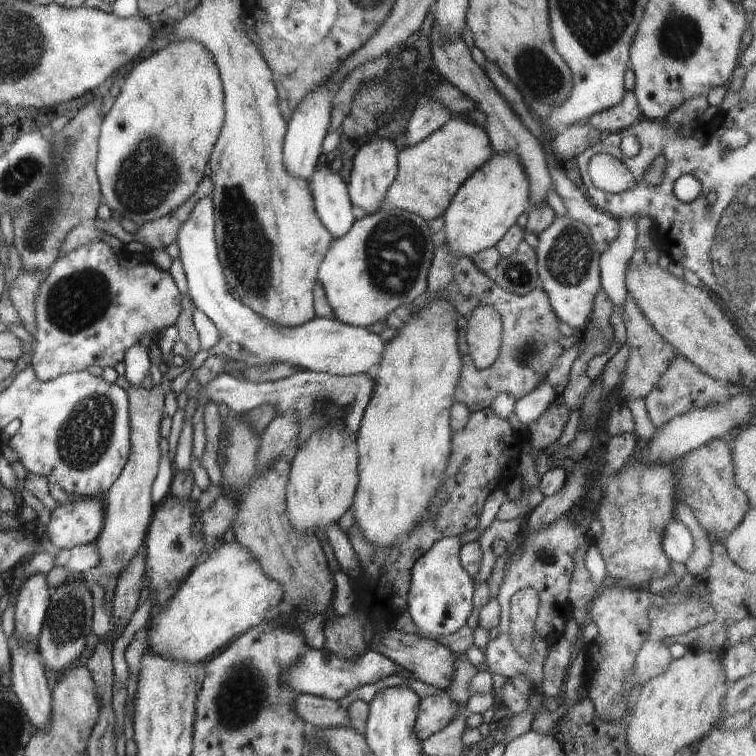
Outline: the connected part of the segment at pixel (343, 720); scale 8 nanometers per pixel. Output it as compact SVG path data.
M300 693L293 702L295 714L309 727L351 726L347 710L338 701Z

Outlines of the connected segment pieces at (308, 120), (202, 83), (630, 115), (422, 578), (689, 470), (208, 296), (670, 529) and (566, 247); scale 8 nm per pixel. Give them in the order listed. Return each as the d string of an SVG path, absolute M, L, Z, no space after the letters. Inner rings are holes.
M330 78L324 85L317 87L311 94L308 94L292 114L291 120L287 124L282 154L282 163L289 176L301 179L306 183L313 178L318 159L324 152L322 149L323 141L330 125L330 102L339 89L340 85L334 85Z
M192 40L174 41L170 46L166 46L160 52L152 54L149 58L144 58L140 64L132 68L132 72L127 78L122 80L120 94L116 97L116 102L112 104L110 112L101 120L101 131L97 141L97 162L96 175L101 191L101 201L112 211L113 219L130 220L143 225L147 221L152 221L158 217L172 213L176 208L184 205L188 198L197 190L200 182L204 178L204 171L209 165L210 152L214 148L214 142L218 138L224 123L224 94L221 79L208 52L201 45Z
M627 92L620 105L592 116L587 122L593 130L607 135L632 127L642 117L633 92Z
M456 536L444 538L436 542L412 568L406 608L416 628L420 633L427 634L430 639L438 640L457 632L465 626L472 613L476 584L460 565L461 546L462 543Z
M713 439L707 444L701 445L699 448L692 450L688 455L678 460L673 466L675 468L675 470L673 470L673 473L675 472L676 476L680 479L680 484L678 484L677 486L680 486L681 491L678 491L677 493L682 493L681 495L677 494L676 502L682 502L683 504L688 505L694 513L696 520L700 523L702 528L706 530L710 538L712 540L718 540L720 542L724 542L724 540L726 540L726 538L730 536L733 531L736 531L738 529L738 526L744 521L744 518L747 516L747 511L751 508L749 504L749 499L746 497L746 494L736 485L735 467L732 459L732 453L729 450L728 441L728 439Z
M212 196L202 198L188 221L180 228L178 239L180 261L186 272L188 290L196 308L202 311L220 333L220 340L214 345L212 355L224 355L232 360L253 365L289 363L310 371L330 375L358 375L368 373L372 366L379 366L387 344L374 332L363 327L343 324L333 318L318 317L300 327L272 325L252 312L230 295L223 280L222 266L218 259L215 242L215 215Z
M672 518L663 535L663 550L670 561L685 564L694 551L692 534L684 524Z
M568 216L557 217L538 238L535 254L539 282L548 294L554 313L562 323L569 324L577 331L585 330L591 321L596 296L601 290L601 253L592 241L590 230Z

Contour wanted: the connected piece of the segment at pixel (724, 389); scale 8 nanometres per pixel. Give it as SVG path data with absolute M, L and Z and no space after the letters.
M677 354L675 362L666 370L660 378L658 385L643 400L650 421L656 429L664 427L675 417L680 417L684 412L692 409L710 407L712 404L726 403L732 396L732 387L725 381L718 381L708 374L694 367L687 359Z

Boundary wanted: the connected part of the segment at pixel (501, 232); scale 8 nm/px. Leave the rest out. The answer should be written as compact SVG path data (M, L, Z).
M495 154L492 159L485 163L475 174L472 174L463 186L459 186L458 192L452 198L447 210L443 212L444 227L440 234L443 236L447 250L456 257L471 259L484 250L496 247L500 240L505 238L508 230L518 220L523 212L528 212L532 202L529 198L529 185L527 177L520 162L508 154Z

